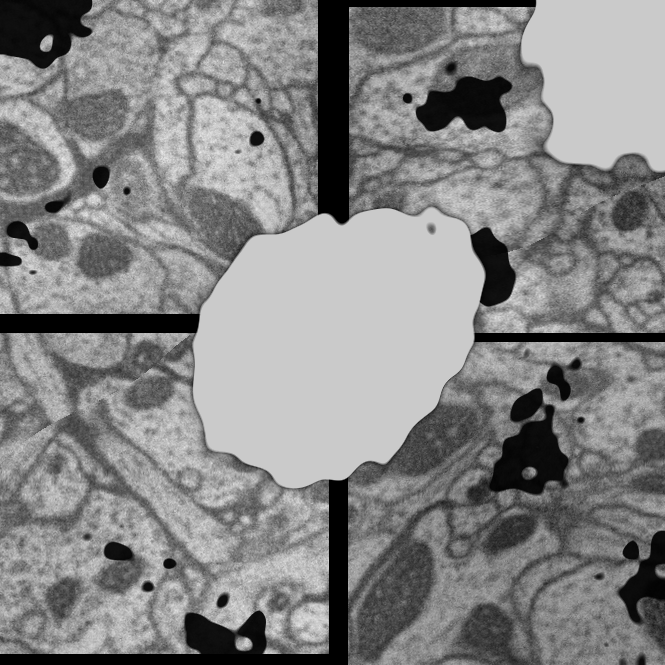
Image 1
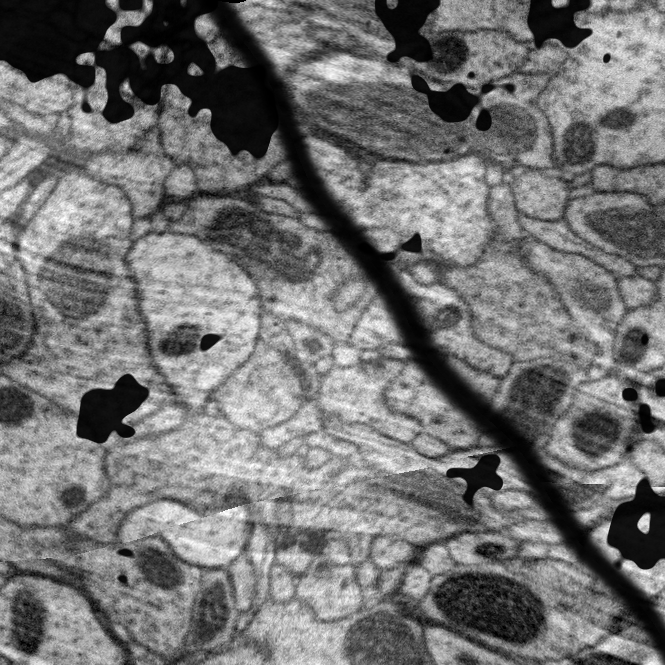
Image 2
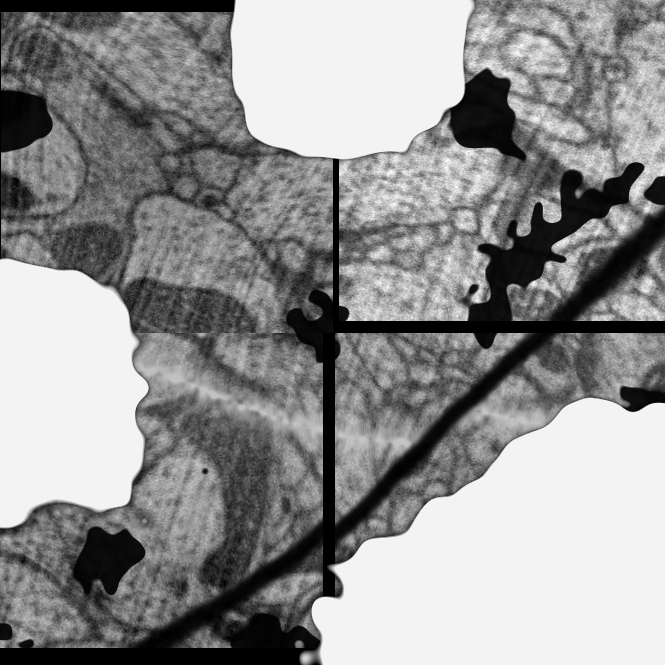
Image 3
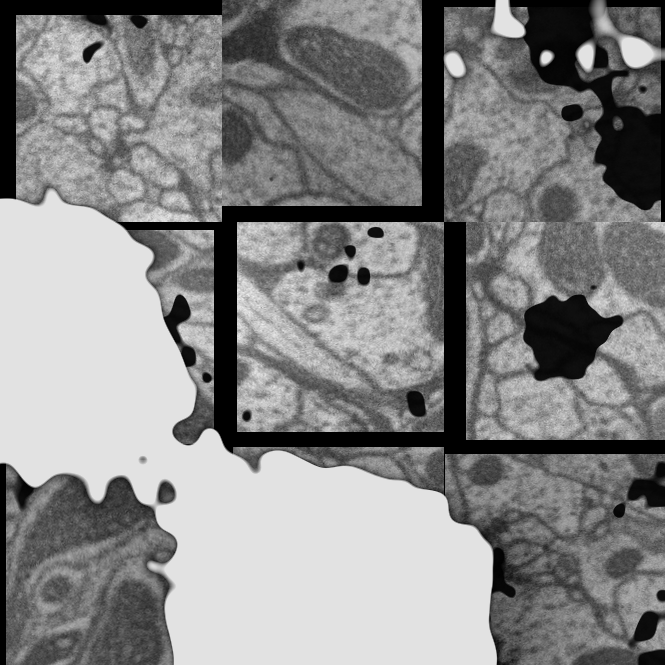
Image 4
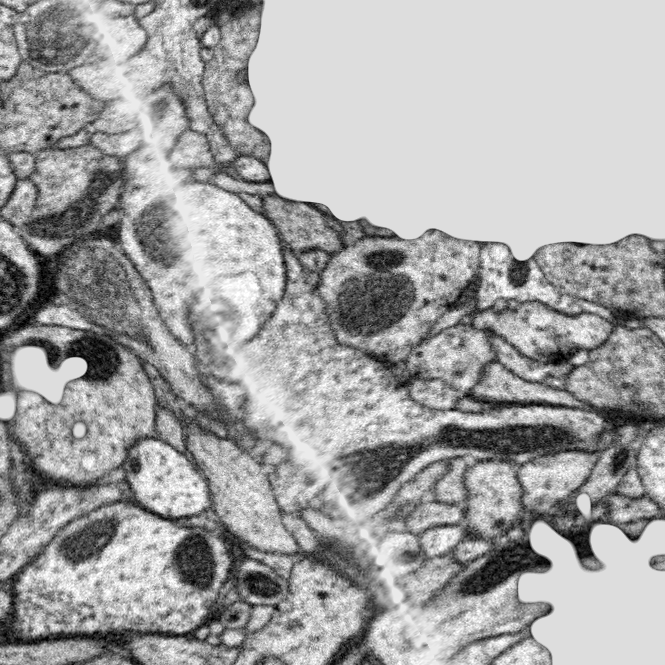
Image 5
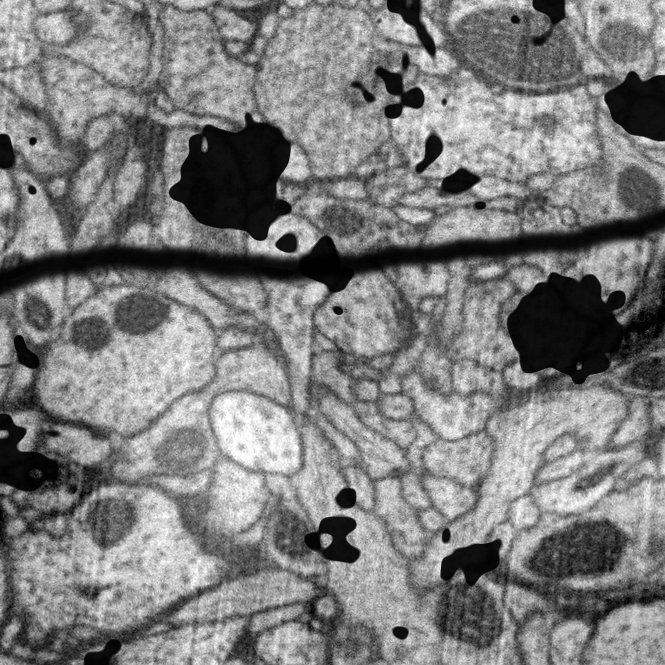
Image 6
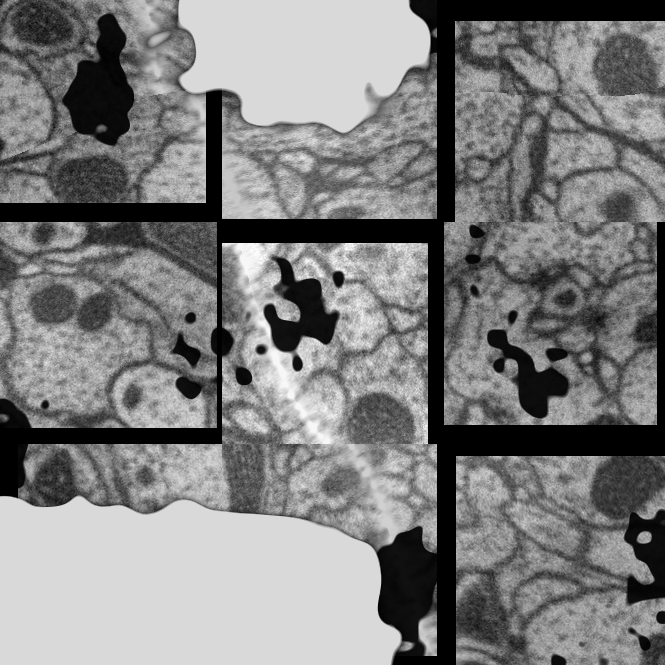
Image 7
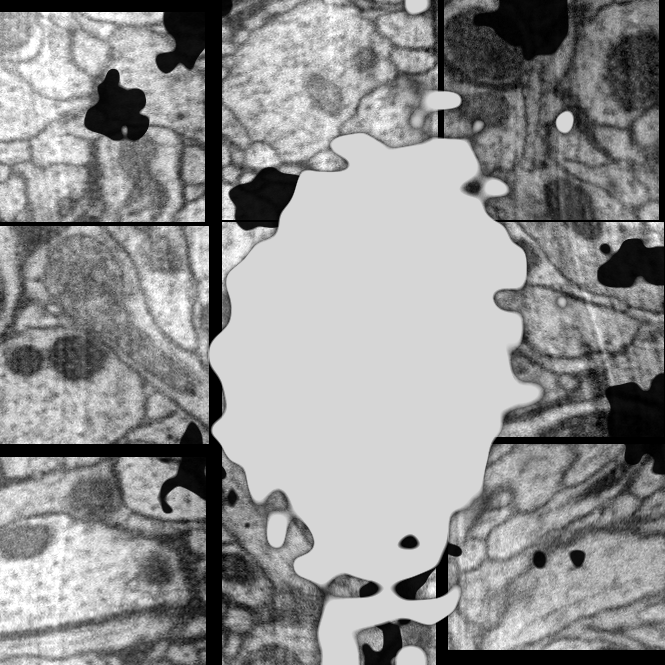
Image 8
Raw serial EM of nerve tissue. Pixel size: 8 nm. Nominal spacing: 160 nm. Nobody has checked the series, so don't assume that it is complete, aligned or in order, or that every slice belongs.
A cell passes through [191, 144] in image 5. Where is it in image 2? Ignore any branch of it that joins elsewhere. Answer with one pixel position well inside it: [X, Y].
[143, 171]

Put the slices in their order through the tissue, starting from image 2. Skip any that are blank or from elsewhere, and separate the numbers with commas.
2, 6, 8, 5, 1, 4, 7, 3

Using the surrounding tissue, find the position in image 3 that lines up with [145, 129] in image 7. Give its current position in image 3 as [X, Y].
[147, 184]

